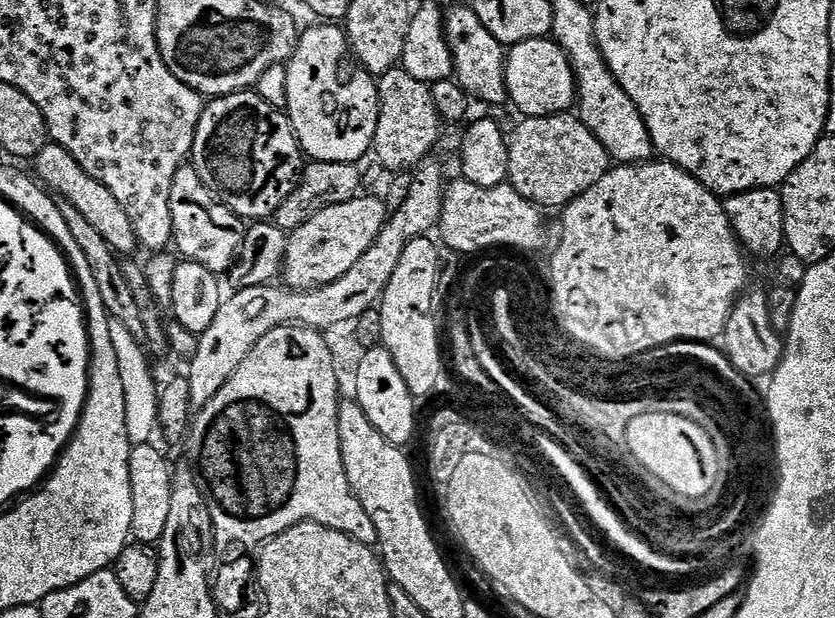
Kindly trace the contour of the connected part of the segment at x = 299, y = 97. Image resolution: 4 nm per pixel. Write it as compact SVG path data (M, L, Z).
M316 22L313 28L304 28L296 44L294 54L287 60L286 111L288 120L300 143L305 157L322 162L346 162L355 164L369 155L372 139L378 130L380 113L380 90L371 72L353 67L353 72L344 69L344 59L349 59L348 33L339 23Z

